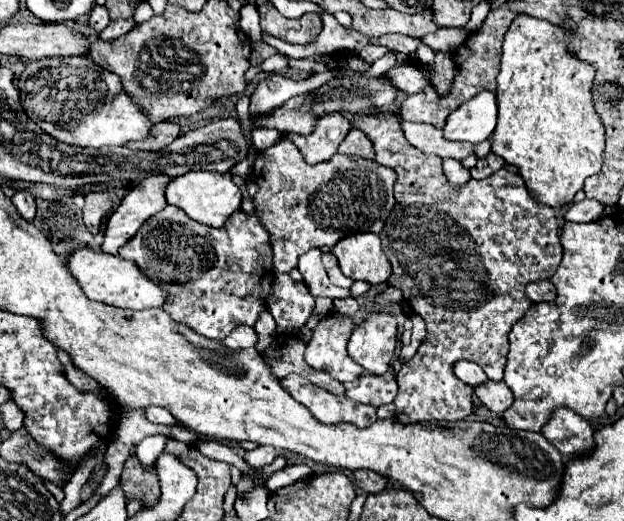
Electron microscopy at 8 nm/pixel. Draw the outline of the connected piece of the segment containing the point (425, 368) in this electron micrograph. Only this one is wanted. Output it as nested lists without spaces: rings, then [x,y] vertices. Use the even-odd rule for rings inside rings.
[[[395,112],[357,114],[351,118],[351,128],[361,130],[371,140],[375,148],[375,162],[397,172],[395,206],[379,234],[381,248],[393,266],[387,284],[399,288],[415,314],[419,314],[427,324],[427,336],[423,338],[417,354],[405,362],[397,374],[399,394],[393,400],[395,420],[401,424],[425,420],[463,420],[473,414],[474,389],[455,378],[453,364],[457,360],[488,360],[488,363],[477,363],[489,379],[503,380],[509,352],[509,332],[533,304],[525,294],[525,286],[529,282],[551,278],[561,262],[561,242],[555,212],[549,206],[539,206],[527,194],[523,178],[505,168],[485,180],[469,180],[463,186],[451,186],[441,170],[441,158],[413,148],[403,136]],[[494,356],[500,360],[500,370],[497,365],[489,365],[493,364]]]

